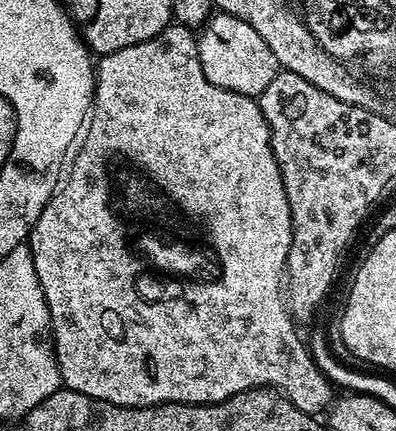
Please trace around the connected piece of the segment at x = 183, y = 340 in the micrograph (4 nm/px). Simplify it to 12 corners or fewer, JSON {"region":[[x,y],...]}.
{"region":[[99,58],[26,244],[63,388],[323,414],[257,98]]}

